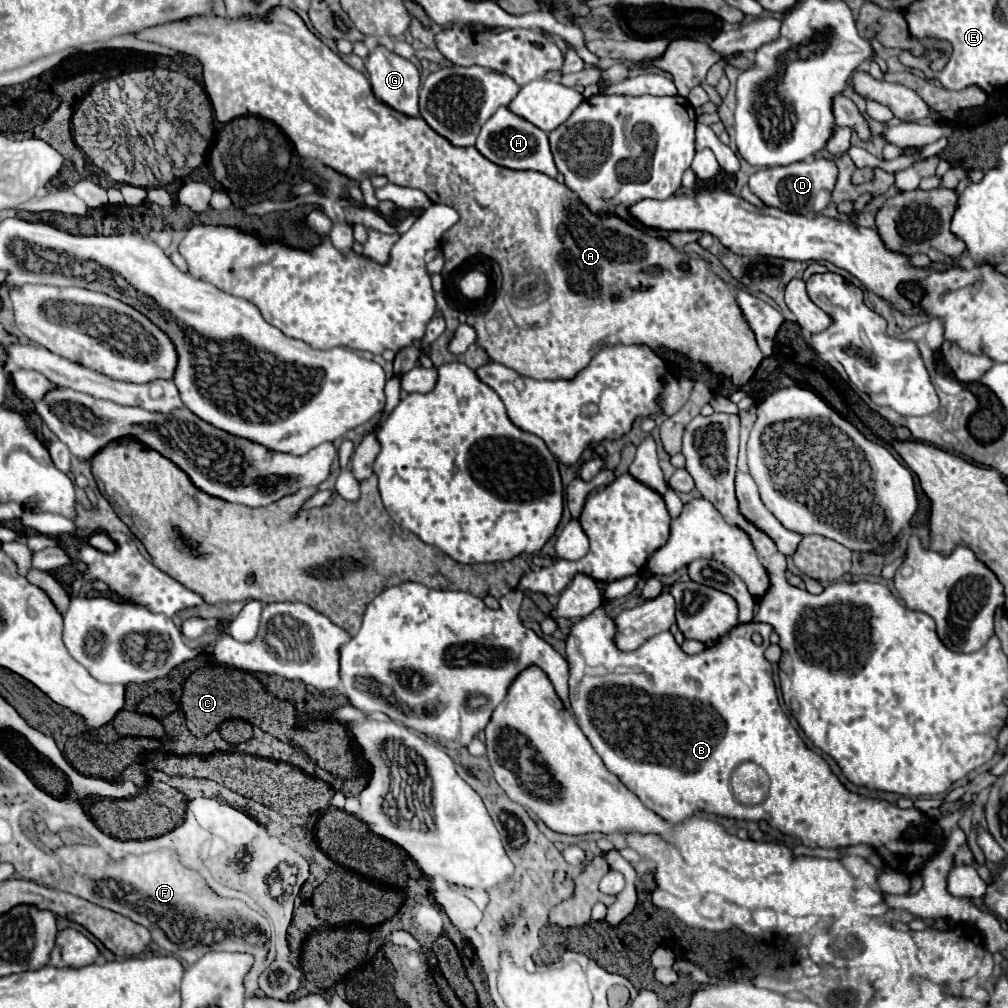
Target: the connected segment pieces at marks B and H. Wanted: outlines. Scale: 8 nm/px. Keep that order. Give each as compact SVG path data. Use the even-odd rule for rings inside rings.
M627 576L605 586L603 604L571 624L569 636L565 638L565 658L569 664L571 712L577 718L579 728L589 738L607 770L617 774L623 784L627 784L627 788L631 788L631 792L643 800L647 808L665 820L671 820L673 824L685 820L697 810L717 816L731 816L737 820L767 820L783 834L799 836L801 842L811 848L845 848L871 844L881 860L885 860L885 864L909 876L921 870L923 860L927 860L931 852L939 852L941 846L929 838L911 842L903 840L903 832L909 826L927 828L927 820L917 808L901 810L883 800L871 800L849 792L831 774L827 762L805 746L779 706L773 684L773 670L769 660L763 656L769 646L769 634L773 632L771 624L739 624L723 634L713 646L693 656L681 650L669 630L649 638L637 650L619 650L615 646L617 626L615 620L607 614L605 602L631 594L637 582L639 576ZM753 632L763 636L763 646L755 646L751 642ZM741 762L759 764L771 778L771 792L757 806L745 806L731 794L731 772Z
M501 106L485 122L485 126L481 128L481 132L477 136L475 148L485 158L489 158L491 162L495 162L499 166L505 166L505 168L511 168L511 170L537 170L537 172L543 172L543 174L547 174L551 178L557 178L557 174L559 174L557 166L553 162L553 154L551 154L551 148L549 148L547 134L541 128L527 122L525 118L513 114L505 106Z

